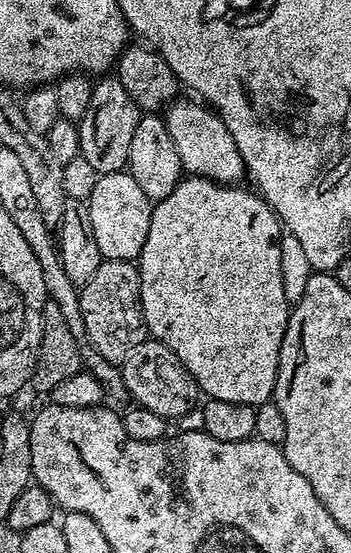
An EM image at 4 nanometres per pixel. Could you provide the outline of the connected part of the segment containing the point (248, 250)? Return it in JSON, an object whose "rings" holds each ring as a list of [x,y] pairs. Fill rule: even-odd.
{"rings":[[[192,175],[186,176],[175,187],[175,191],[171,191],[171,195],[167,195],[162,201],[156,202],[153,207],[153,214],[151,215],[151,231],[147,231],[147,243],[143,243],[143,251],[139,258],[139,268],[141,270],[141,310],[145,316],[145,327],[148,336],[154,341],[163,343],[175,356],[179,359],[179,363],[183,363],[183,367],[188,373],[197,381],[197,388],[206,398],[209,399],[223,399],[227,403],[247,403],[254,407],[262,405],[263,402],[270,400],[273,395],[273,388],[277,382],[277,368],[279,367],[279,351],[283,347],[283,335],[287,331],[287,323],[289,322],[289,315],[291,312],[291,297],[285,294],[285,265],[281,262],[281,233],[283,237],[283,226],[273,208],[269,206],[269,202],[264,197],[258,195],[256,192],[248,193],[247,190],[241,189],[245,187],[238,187],[237,185],[221,185],[217,181],[208,181],[206,177],[195,177]]]}

